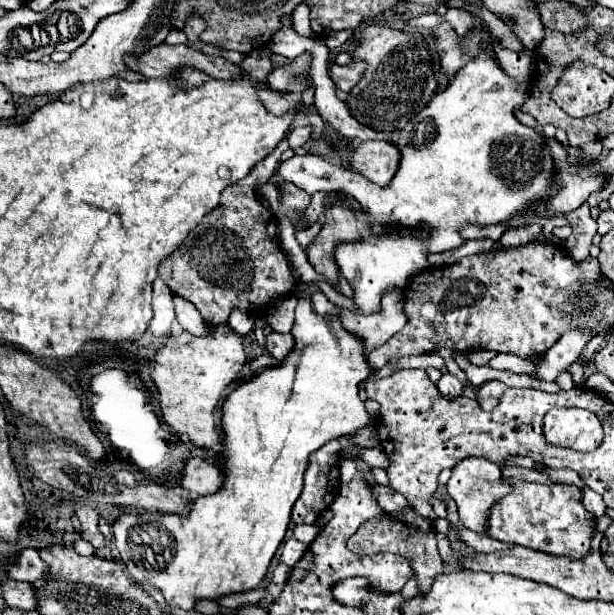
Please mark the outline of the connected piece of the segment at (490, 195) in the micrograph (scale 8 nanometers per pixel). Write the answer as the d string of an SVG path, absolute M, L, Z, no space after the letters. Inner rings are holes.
M483 44L481 52L457 72L447 90L435 94L435 98L431 98L431 102L399 132L399 172L395 172L393 180L385 188L371 184L365 176L353 170L329 164L315 154L293 156L279 164L281 180L293 182L301 190L307 190L307 194L315 194L321 190L349 192L367 214L367 220L371 224L369 240L341 242L335 248L335 262L339 270L343 270L343 276L353 290L355 314L375 314L381 310L381 296L385 292L407 288L411 284L411 278L425 270L427 252L447 252L459 248L463 244L463 238L459 234L463 226L491 226L515 216L523 216L539 202L545 202L549 194L555 194L555 190L559 188L559 170L549 148L545 146L541 134L537 134L529 126L523 126L513 116L513 110L519 108L527 100L527 96L527 84L519 84L511 76L503 74L497 60L491 58L491 54L487 52L487 44ZM397 226L407 228L409 232L403 234L399 230L393 230Z

